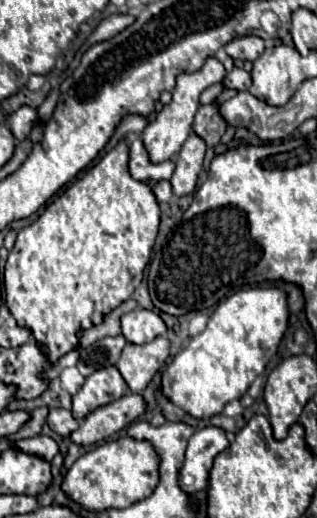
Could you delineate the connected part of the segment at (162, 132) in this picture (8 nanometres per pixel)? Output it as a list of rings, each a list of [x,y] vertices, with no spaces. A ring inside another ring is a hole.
[[[208,57],[202,69],[198,69],[194,73],[180,73],[176,77],[176,89],[172,91],[172,101],[162,107],[162,111],[156,115],[156,119],[152,123],[148,123],[142,133],[144,147],[148,149],[148,153],[152,153],[152,161],[166,161],[180,153],[184,141],[188,139],[188,135],[192,131],[192,123],[194,123],[194,115],[200,107],[202,91],[214,83],[224,81],[226,75],[228,75],[228,71],[224,69],[224,65],[216,57]]]

